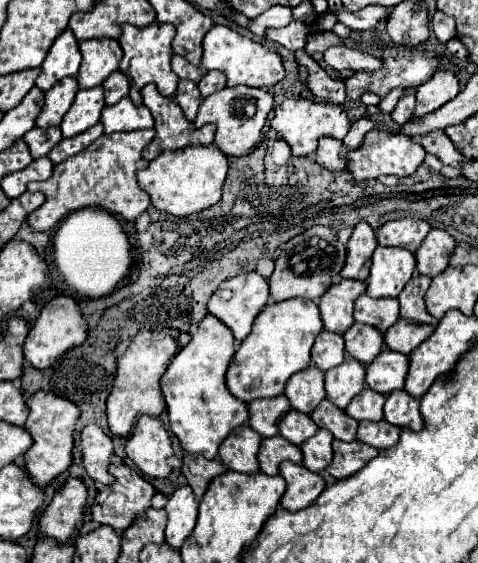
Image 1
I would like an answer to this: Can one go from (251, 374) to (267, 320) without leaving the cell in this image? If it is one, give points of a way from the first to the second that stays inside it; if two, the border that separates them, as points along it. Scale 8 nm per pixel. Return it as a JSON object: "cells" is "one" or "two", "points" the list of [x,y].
{"cells":"one","points":[[257,347]]}

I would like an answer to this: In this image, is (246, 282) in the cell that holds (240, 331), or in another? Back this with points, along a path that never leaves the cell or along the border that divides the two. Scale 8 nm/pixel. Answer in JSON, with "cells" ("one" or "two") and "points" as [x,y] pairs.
{"cells":"one","points":[[237,307]]}

